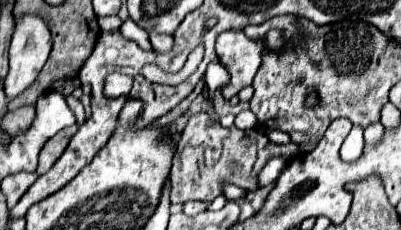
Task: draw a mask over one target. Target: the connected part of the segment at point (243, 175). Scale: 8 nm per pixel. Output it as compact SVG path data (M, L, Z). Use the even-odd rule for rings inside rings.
M207 113L191 115L183 135L179 151L173 157L171 167L171 203L187 201L213 201L221 193L221 183L235 183L245 191L257 189L257 173L275 155L297 155L297 145L275 145L267 135L257 129L237 129L221 127L217 121L209 119Z

